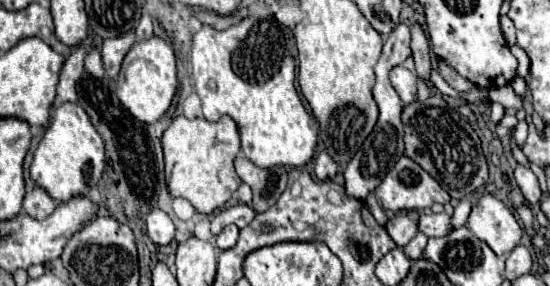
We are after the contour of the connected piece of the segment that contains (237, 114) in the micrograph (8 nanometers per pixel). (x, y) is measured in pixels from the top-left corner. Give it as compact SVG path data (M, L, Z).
M244 17L238 25L232 25L224 31L216 31L210 25L204 25L192 41L192 79L196 85L196 93L202 101L202 111L208 121L218 121L222 115L230 115L242 137L244 155L260 167L286 165L286 167L302 167L314 157L316 139L318 139L318 123L304 109L296 89L294 89L294 35L292 29L280 25L274 17Z

